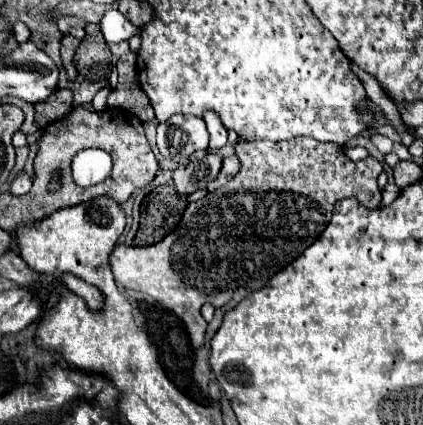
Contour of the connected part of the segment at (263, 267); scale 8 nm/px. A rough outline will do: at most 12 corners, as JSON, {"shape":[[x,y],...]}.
{"shape":[[312,138],[238,142],[240,172],[116,282],[204,344],[206,302],[268,280],[382,164]]}

